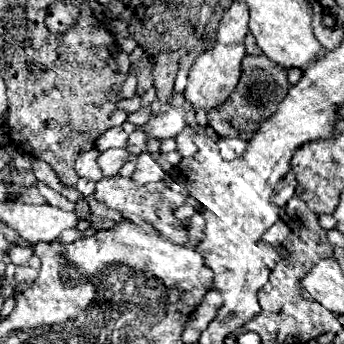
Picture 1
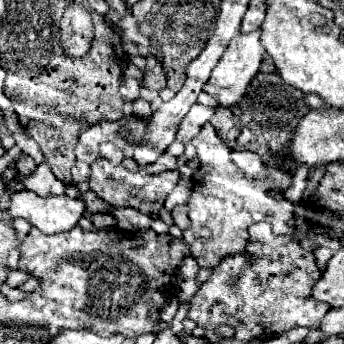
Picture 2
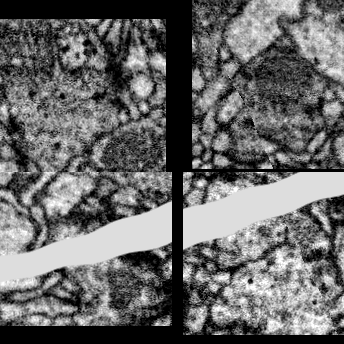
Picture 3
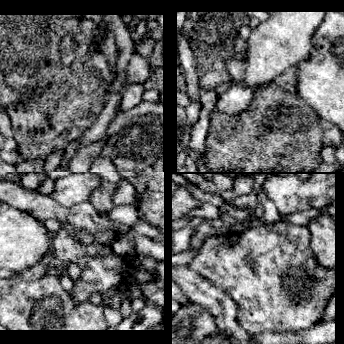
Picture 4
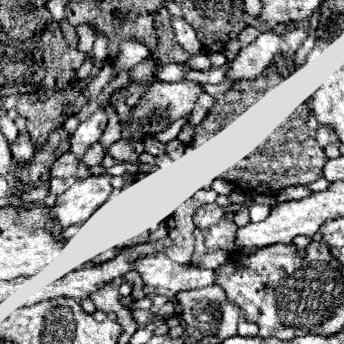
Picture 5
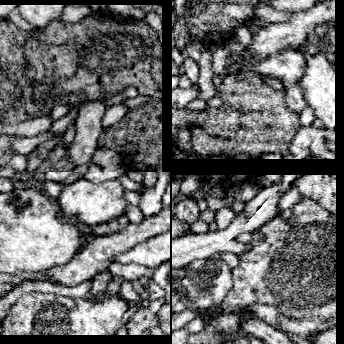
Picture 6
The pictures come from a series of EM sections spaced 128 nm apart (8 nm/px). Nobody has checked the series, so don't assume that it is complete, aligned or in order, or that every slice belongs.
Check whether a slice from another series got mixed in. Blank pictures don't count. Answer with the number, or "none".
none

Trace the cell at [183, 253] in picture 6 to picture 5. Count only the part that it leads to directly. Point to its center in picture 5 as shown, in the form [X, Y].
[306, 217]

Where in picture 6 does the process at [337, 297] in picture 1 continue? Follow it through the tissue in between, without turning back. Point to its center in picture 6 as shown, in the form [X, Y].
[331, 193]

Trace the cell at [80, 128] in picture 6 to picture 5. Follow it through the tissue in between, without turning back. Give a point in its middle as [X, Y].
[90, 132]

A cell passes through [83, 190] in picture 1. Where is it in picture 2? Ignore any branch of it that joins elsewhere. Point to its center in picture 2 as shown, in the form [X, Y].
[81, 172]

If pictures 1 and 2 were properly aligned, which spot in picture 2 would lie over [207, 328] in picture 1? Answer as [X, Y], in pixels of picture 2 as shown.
[186, 320]

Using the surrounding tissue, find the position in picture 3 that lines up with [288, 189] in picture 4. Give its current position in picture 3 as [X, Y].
[304, 161]

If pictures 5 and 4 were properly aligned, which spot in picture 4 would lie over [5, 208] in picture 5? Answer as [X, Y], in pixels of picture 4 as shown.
[9, 182]

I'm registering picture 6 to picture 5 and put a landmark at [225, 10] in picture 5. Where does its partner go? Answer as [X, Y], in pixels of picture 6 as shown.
[198, 23]

